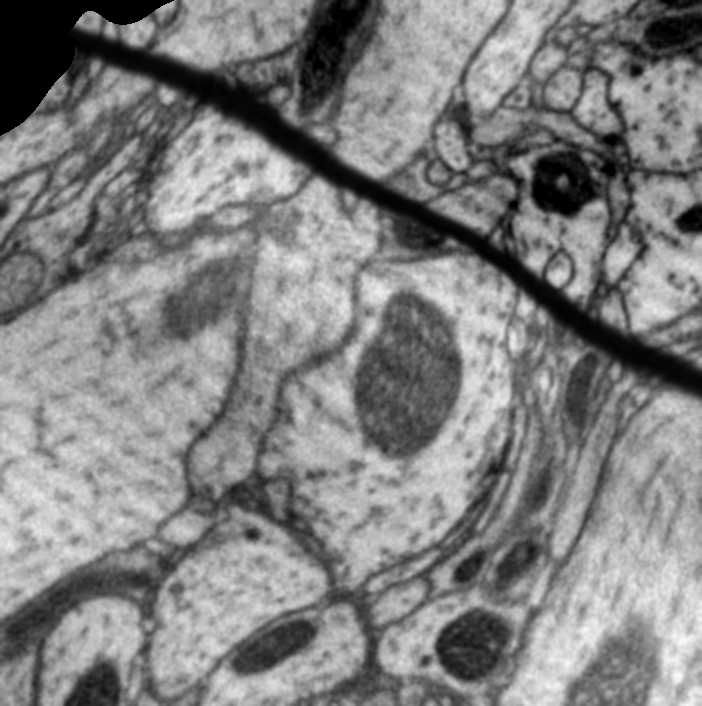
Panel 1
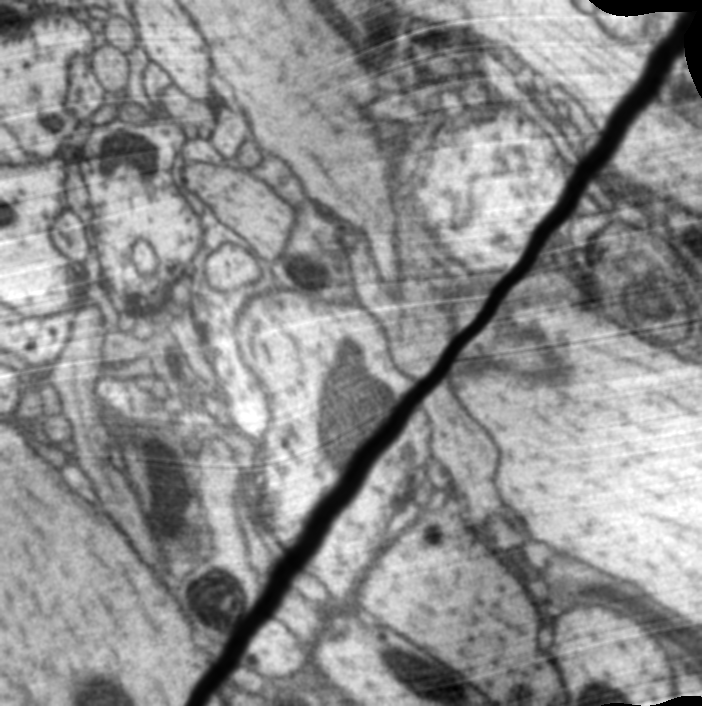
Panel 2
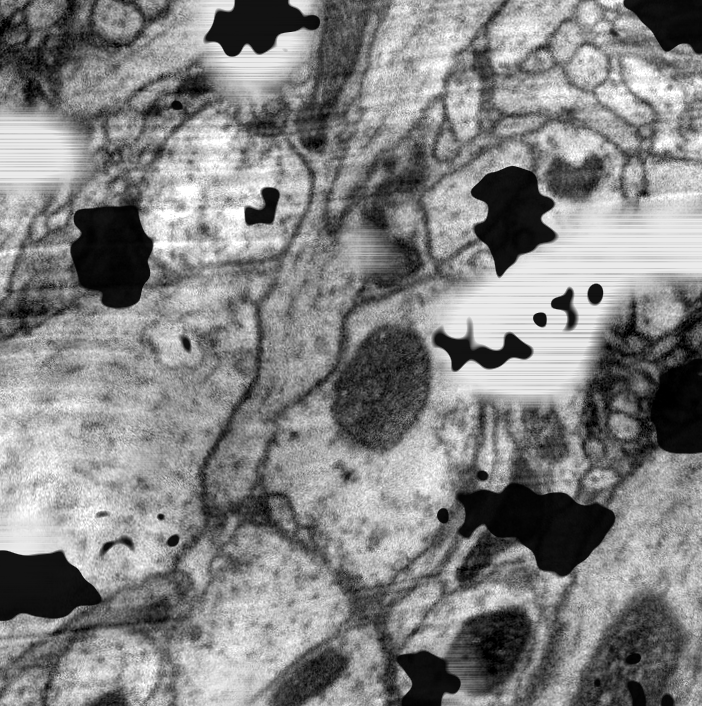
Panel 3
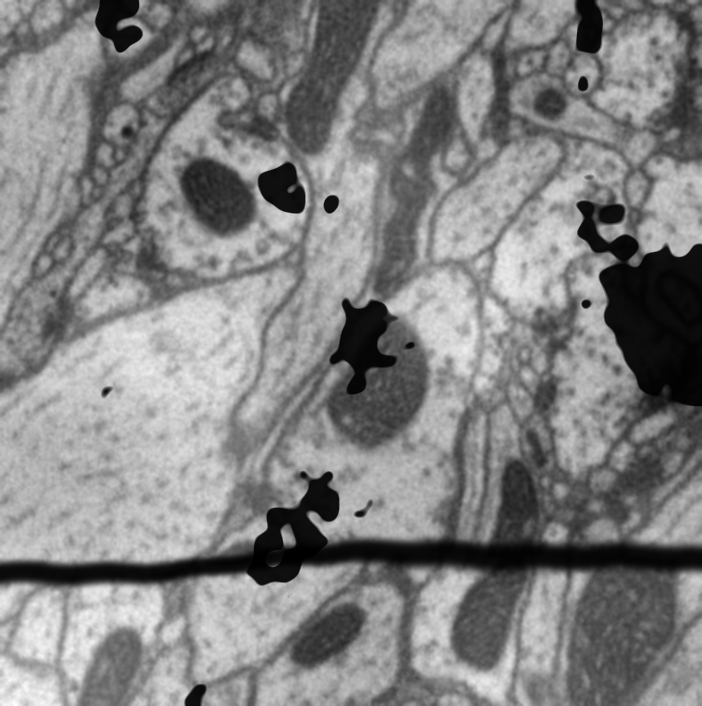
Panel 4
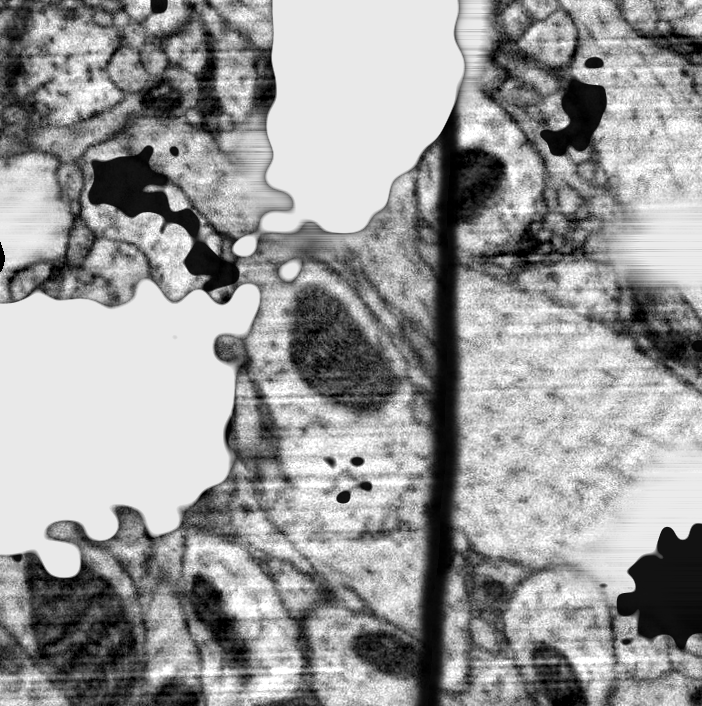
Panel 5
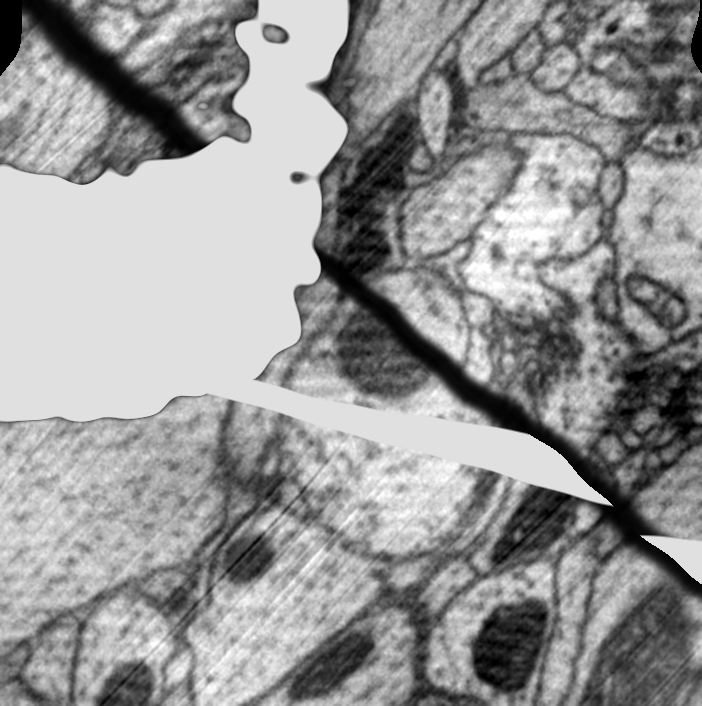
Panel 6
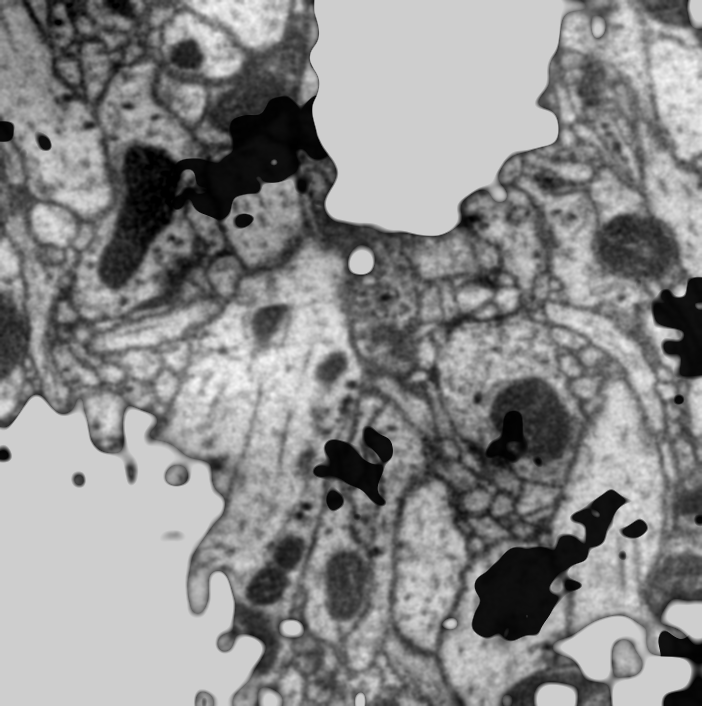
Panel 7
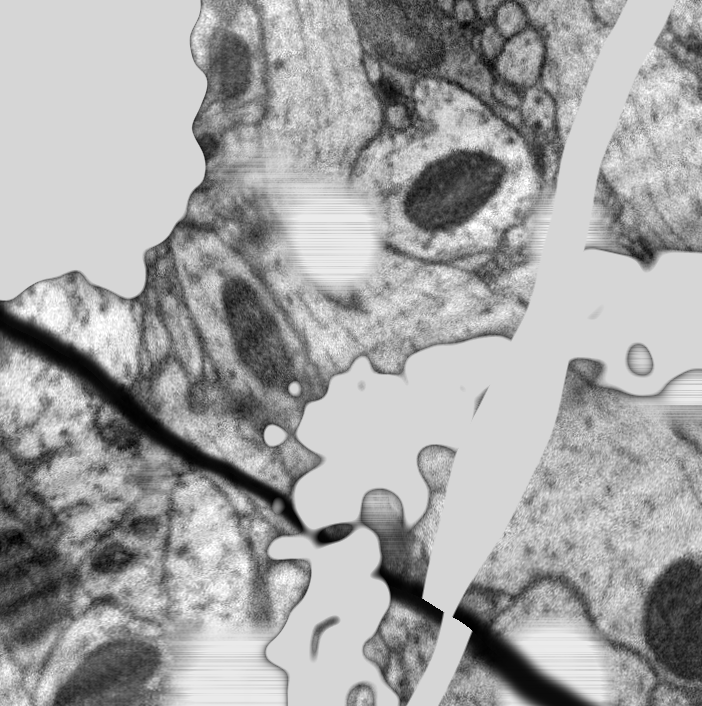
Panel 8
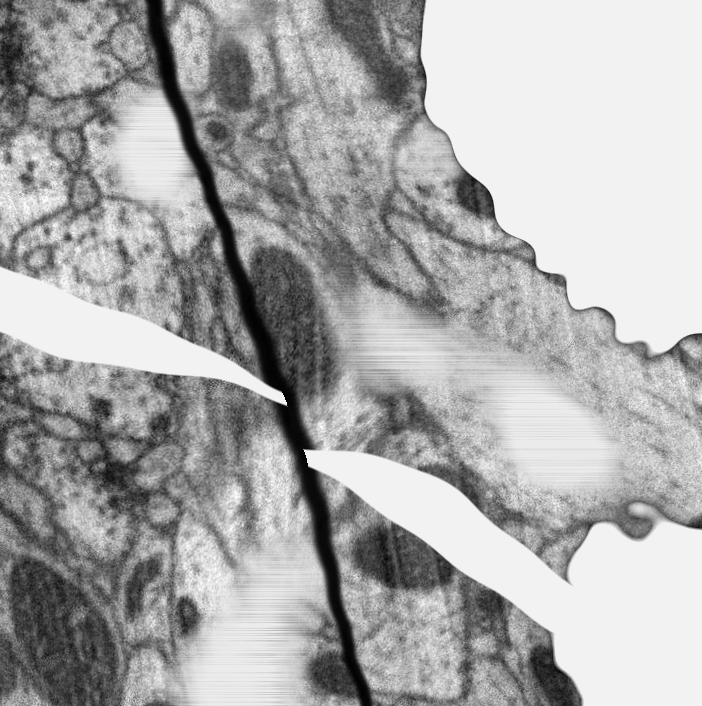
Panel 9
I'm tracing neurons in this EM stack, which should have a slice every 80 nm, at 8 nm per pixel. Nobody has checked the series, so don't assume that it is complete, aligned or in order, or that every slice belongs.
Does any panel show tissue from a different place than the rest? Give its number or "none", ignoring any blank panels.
7

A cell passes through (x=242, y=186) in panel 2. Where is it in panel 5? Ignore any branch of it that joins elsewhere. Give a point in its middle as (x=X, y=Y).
(x=239, y=208)

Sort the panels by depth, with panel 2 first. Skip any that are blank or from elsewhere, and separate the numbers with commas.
2, 1, 3, 6, 4, 5, 9, 8

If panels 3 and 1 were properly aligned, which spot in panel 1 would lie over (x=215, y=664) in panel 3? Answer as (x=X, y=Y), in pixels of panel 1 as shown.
(x=197, y=620)

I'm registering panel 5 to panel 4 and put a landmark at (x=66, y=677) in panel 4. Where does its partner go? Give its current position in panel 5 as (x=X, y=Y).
(x=617, y=701)

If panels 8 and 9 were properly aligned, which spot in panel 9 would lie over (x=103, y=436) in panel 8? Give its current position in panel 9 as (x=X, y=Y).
(x=97, y=474)

